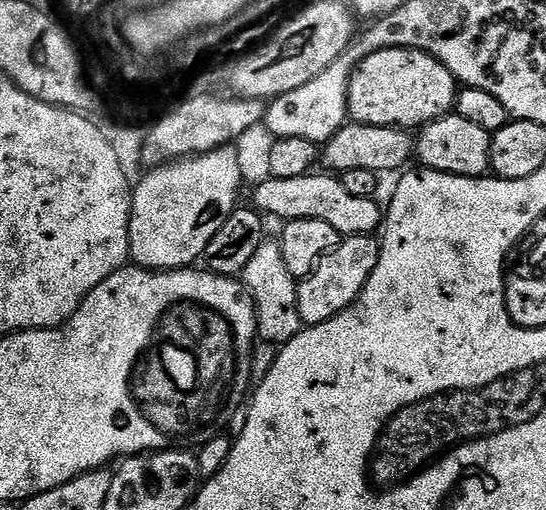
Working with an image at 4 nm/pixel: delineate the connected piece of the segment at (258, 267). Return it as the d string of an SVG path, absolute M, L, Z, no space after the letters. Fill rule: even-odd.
M268 239L262 243L256 255L245 267L242 281L254 299L257 313L259 340L284 345L303 330L304 324L299 316L298 289L295 279L288 273L277 242Z

